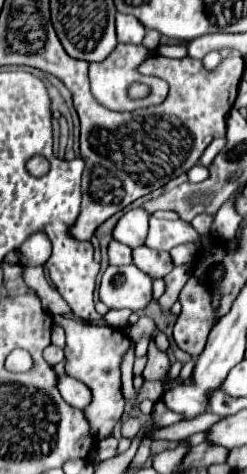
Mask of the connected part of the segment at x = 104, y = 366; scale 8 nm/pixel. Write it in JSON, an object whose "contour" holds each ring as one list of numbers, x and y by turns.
{"contour":[[57,315,55,321,65,329,67,343,65,343,65,373,83,381,91,389,91,403,83,409,87,423,91,425,93,437,109,437,113,427,123,415,123,393,121,393,121,357,129,347,129,339,111,327,91,327,79,321,77,317,63,317]]}

